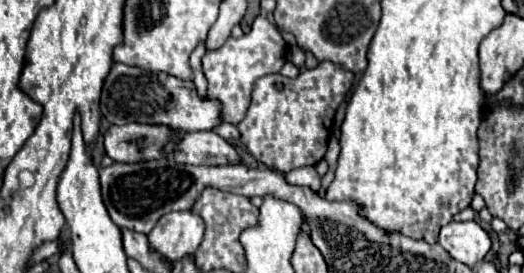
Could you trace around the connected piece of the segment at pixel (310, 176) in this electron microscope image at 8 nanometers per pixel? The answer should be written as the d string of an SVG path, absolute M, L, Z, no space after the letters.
M299 167L299 169L293 169L285 175L285 179L293 185L307 185L315 191L321 189L321 177L317 175L315 167Z

